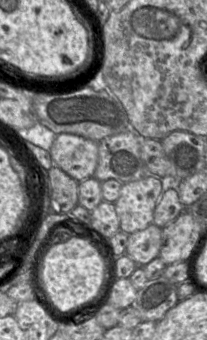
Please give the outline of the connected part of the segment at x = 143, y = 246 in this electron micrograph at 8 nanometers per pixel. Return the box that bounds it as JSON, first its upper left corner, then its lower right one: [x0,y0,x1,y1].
[126,224,162,266]

